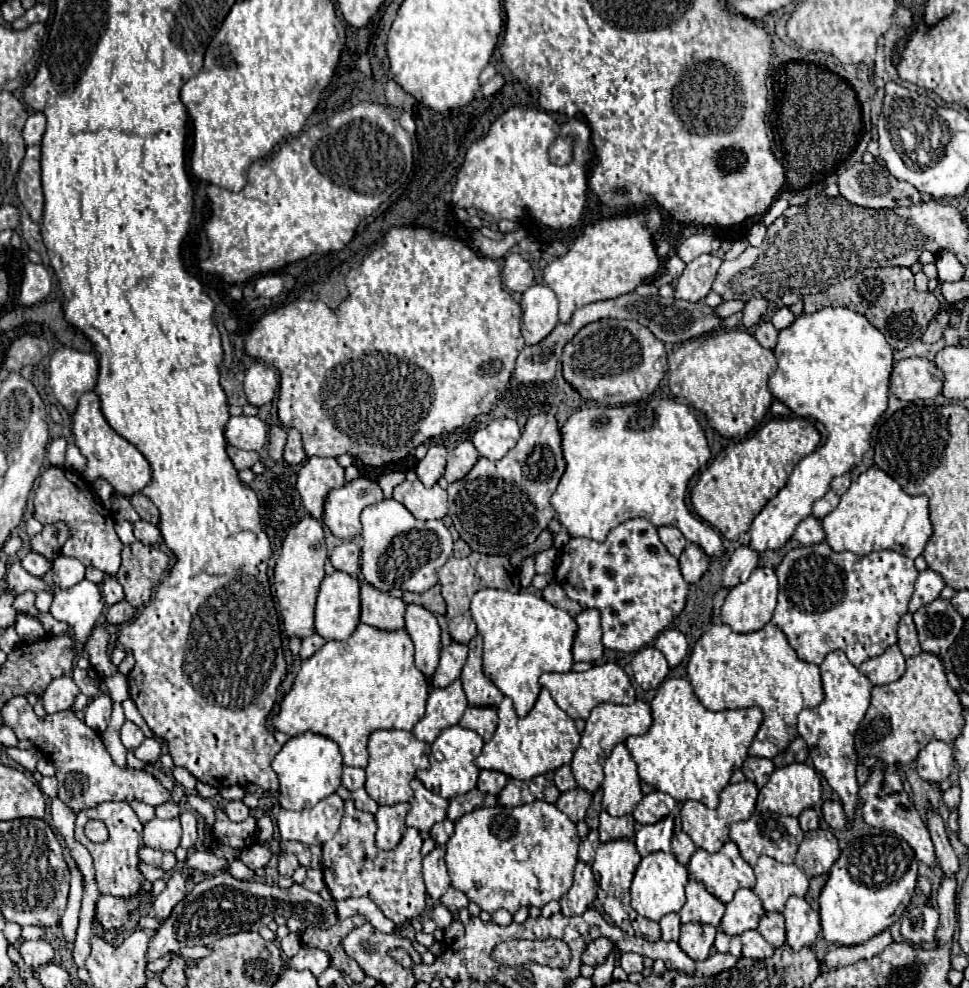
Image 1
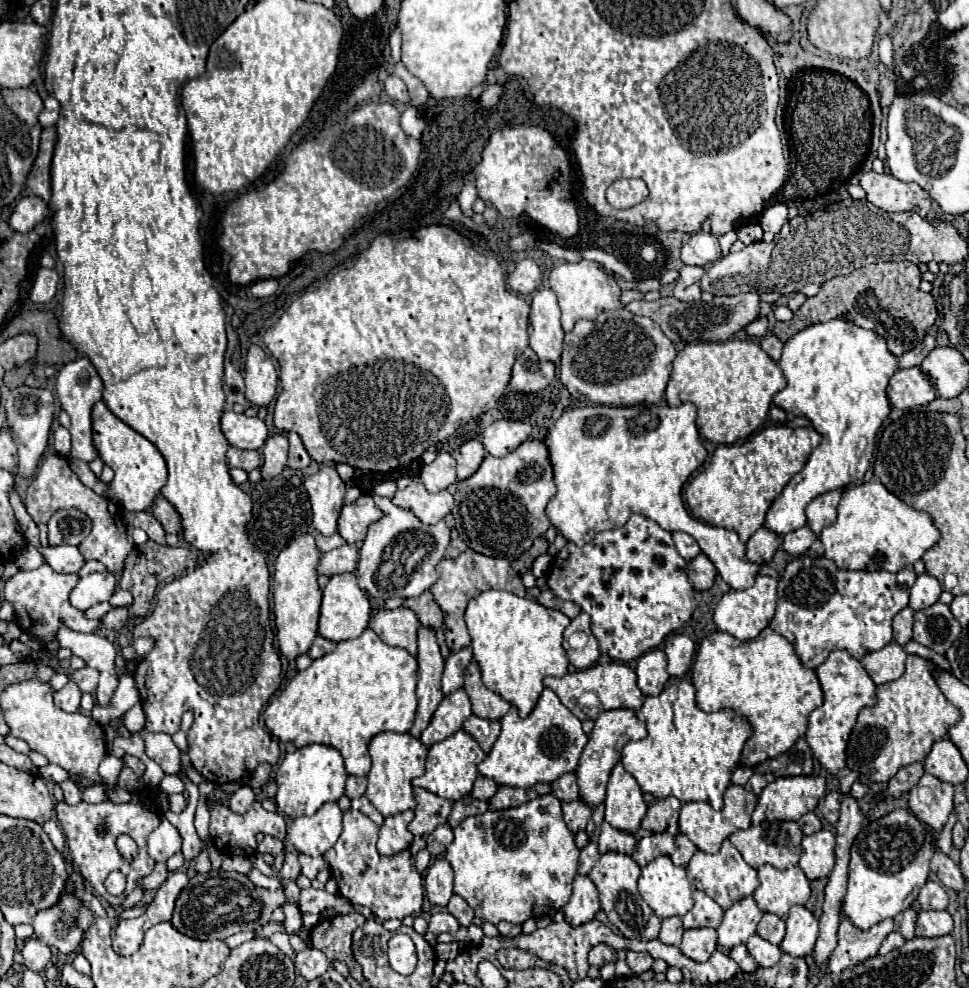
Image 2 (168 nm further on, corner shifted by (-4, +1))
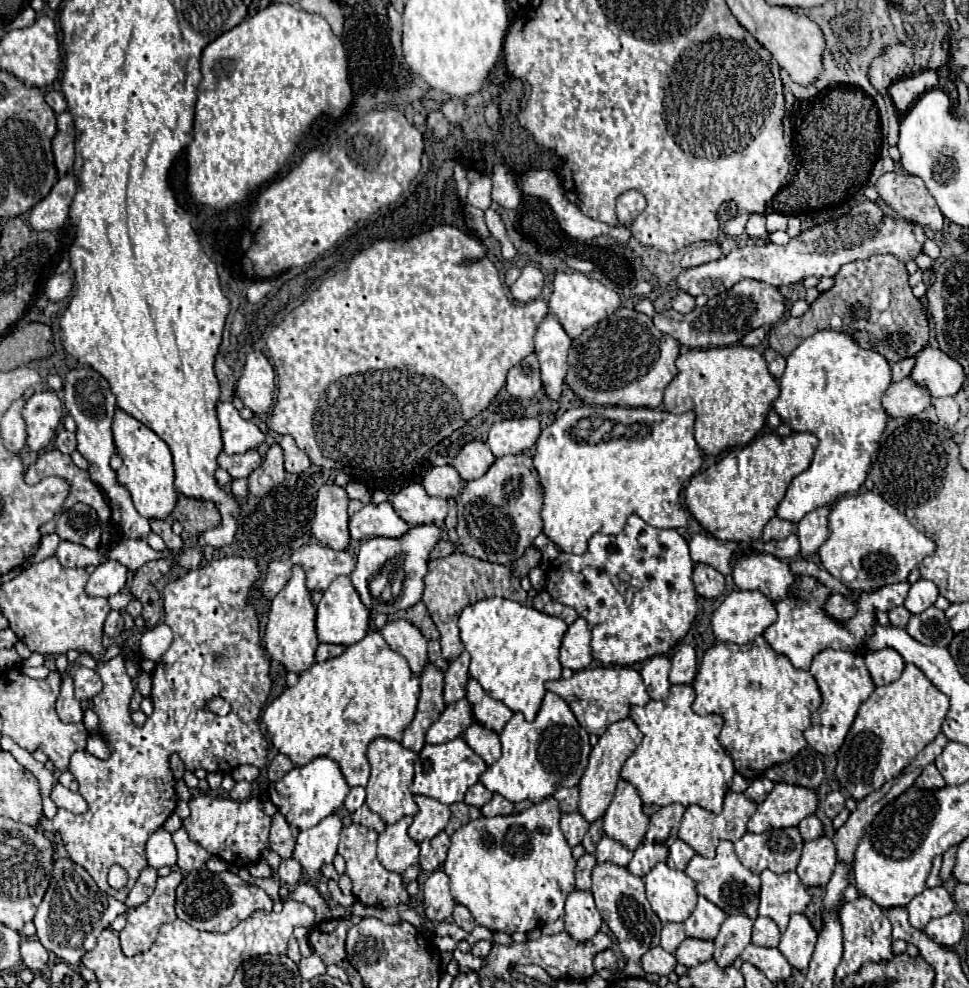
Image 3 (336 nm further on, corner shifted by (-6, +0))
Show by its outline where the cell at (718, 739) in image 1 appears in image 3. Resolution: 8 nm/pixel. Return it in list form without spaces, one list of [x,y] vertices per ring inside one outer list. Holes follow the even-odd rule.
[[[671,685],[671,695],[665,701],[631,707],[629,717],[643,733],[643,741],[623,765],[621,777],[637,789],[643,805],[681,803],[683,807],[699,805],[711,813],[721,813],[723,797],[735,775],[731,757],[717,741],[723,719],[719,715],[701,717],[693,713],[693,699],[691,685]]]

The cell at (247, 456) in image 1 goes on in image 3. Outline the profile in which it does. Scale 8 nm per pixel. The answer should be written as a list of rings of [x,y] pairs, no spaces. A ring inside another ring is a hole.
[[[247,451],[241,455],[227,455],[227,453],[219,453],[217,457],[217,465],[221,469],[225,469],[233,479],[241,479],[241,477],[249,477],[249,473],[253,469],[257,469],[261,465],[261,455],[257,451]]]

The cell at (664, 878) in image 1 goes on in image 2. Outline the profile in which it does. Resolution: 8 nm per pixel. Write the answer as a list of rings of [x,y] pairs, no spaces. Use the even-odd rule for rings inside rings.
[[[659,856],[641,870],[639,894],[661,920],[685,916],[693,908],[687,870],[675,866],[669,856]]]

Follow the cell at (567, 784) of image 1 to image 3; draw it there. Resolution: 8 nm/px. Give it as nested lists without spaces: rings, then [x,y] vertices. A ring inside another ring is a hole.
[[[579,787],[559,789],[555,793],[555,799],[561,805],[561,813],[575,813],[577,811],[577,801],[579,801]]]

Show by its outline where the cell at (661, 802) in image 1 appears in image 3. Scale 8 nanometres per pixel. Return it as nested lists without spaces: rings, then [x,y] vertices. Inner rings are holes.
[[[665,805],[665,807],[661,807],[653,817],[651,817],[651,825],[649,825],[649,831],[647,831],[647,841],[657,841],[657,843],[661,843],[661,841],[665,841],[667,837],[669,837],[669,833],[671,833],[671,829],[675,827],[675,825],[679,825],[679,821],[681,821],[681,817],[683,817],[683,813],[685,813],[685,807],[683,805]]]

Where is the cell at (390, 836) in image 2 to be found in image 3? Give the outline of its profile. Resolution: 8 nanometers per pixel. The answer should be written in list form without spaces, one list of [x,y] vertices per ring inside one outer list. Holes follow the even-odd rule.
[[[403,817],[395,825],[387,825],[385,831],[379,833],[377,857],[381,865],[393,873],[403,873],[407,867],[417,863],[419,845],[407,835],[411,821],[411,817]]]

